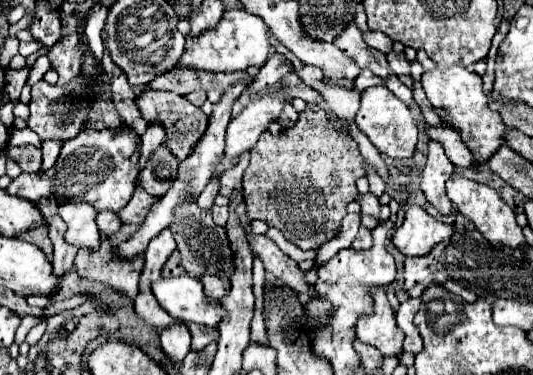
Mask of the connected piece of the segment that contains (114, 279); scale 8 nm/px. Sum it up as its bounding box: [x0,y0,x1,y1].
[75,234,143,300]

